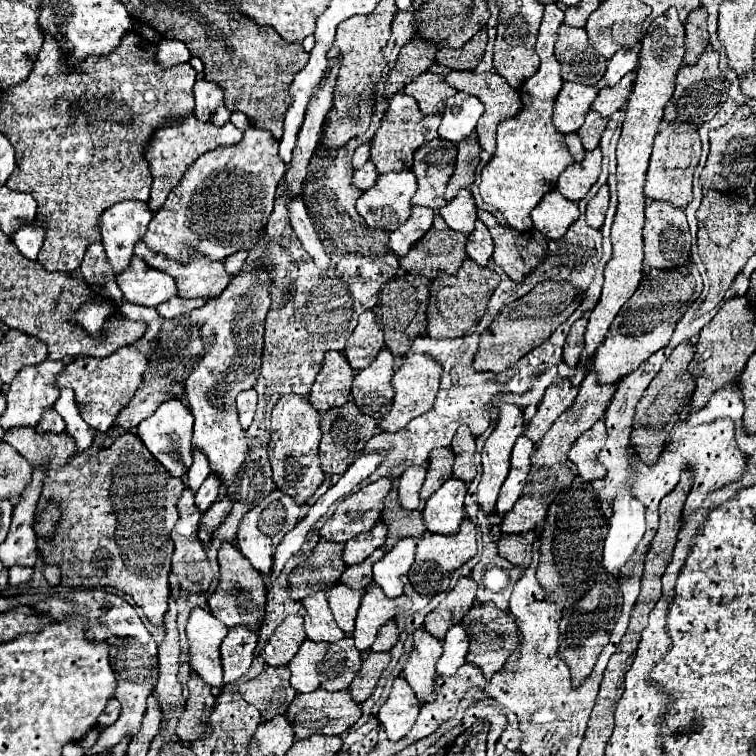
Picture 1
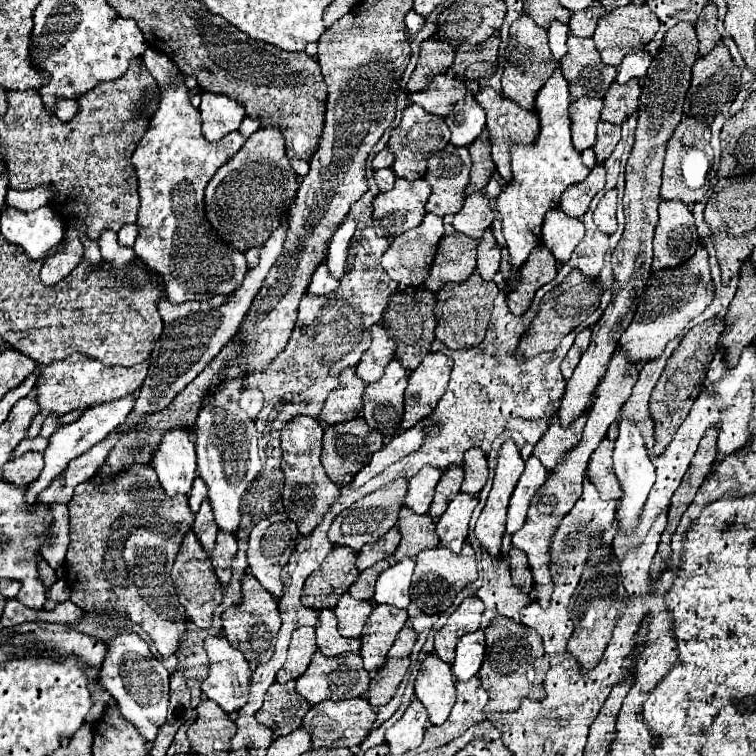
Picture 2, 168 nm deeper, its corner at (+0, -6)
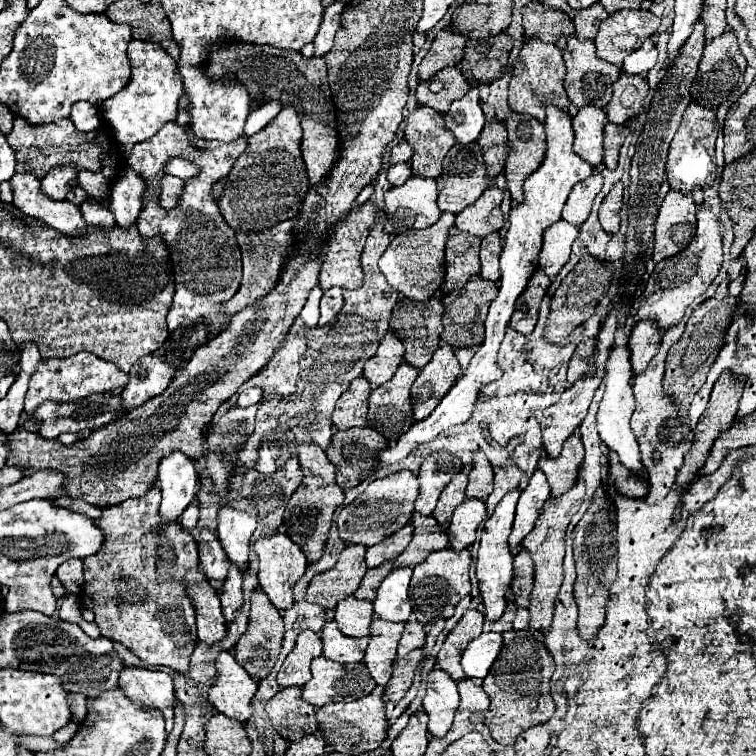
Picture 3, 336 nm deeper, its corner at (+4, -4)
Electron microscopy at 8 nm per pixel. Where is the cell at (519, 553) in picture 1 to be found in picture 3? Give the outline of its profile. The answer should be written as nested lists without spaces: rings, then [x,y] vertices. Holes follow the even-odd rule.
[[[523,549],[519,555],[515,555],[513,561],[515,575],[513,575],[513,599],[515,605],[521,609],[529,607],[529,595],[533,589],[533,559],[527,549]]]

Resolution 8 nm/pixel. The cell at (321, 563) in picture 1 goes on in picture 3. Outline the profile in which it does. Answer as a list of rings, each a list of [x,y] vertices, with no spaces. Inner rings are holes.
[[[347,545],[339,555],[339,561],[333,569],[319,573],[307,589],[307,601],[321,605],[325,609],[335,609],[337,603],[353,595],[369,569],[365,563],[365,545]]]

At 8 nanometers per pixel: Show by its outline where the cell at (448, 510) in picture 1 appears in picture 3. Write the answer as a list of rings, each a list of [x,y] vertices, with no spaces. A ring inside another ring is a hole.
[[[465,499],[453,513],[451,527],[447,531],[451,549],[453,551],[463,551],[469,545],[475,543],[475,533],[481,521],[487,519],[487,509],[485,501],[481,499]]]

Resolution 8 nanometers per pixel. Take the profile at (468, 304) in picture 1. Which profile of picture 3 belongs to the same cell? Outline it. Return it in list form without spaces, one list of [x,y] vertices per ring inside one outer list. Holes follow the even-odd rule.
[[[475,275],[461,291],[447,293],[443,297],[443,307],[445,307],[443,327],[445,327],[445,331],[443,331],[441,339],[445,343],[449,343],[451,347],[479,347],[485,339],[485,315],[495,297],[497,297],[497,285],[493,281],[481,279],[479,275]]]

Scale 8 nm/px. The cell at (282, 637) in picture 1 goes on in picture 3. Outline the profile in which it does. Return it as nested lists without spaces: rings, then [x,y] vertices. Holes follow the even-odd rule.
[[[301,631],[295,649],[287,655],[277,673],[277,683],[281,687],[303,687],[311,679],[311,661],[321,653],[321,637],[315,631]]]

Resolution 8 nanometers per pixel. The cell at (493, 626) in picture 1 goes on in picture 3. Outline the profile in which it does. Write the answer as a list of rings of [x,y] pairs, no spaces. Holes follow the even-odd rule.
[[[523,629],[503,633],[503,649],[493,669],[483,681],[483,689],[491,699],[489,711],[483,715],[483,723],[491,729],[491,735],[497,743],[509,745],[515,743],[517,735],[525,733],[529,727],[547,723],[553,717],[555,703],[551,697],[551,675],[555,671],[553,657],[549,655],[543,635]]]

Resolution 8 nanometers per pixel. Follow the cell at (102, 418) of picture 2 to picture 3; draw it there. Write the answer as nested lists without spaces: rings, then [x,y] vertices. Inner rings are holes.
[[[161,355],[141,357],[129,371],[129,383],[121,393],[127,409],[135,409],[141,403],[161,395],[173,381],[177,367],[165,361]]]

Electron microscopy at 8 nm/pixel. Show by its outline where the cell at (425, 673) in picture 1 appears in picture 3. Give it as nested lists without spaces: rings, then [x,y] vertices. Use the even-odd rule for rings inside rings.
[[[437,667],[427,673],[427,695],[423,699],[423,709],[429,715],[429,733],[433,737],[445,737],[453,715],[459,707],[459,693],[457,683],[439,671]]]

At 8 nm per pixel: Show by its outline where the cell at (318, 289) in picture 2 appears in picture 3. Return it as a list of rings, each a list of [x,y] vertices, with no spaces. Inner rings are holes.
[[[333,287],[329,289],[327,293],[323,293],[321,297],[321,319],[319,319],[319,325],[325,327],[333,321],[333,317],[339,315],[343,307],[343,291],[341,287]]]

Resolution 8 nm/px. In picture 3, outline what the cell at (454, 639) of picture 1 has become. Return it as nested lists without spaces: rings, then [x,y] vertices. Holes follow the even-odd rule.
[[[481,633],[475,637],[461,659],[463,671],[471,679],[485,679],[489,669],[493,667],[495,659],[499,657],[503,647],[503,635],[501,633]]]

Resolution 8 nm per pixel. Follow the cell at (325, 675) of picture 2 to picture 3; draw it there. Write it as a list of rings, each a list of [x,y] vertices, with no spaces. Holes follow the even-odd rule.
[[[317,657],[311,663],[313,679],[303,687],[303,699],[313,707],[323,707],[341,699],[359,699],[369,695],[377,683],[369,675],[363,663],[335,663],[325,657]]]

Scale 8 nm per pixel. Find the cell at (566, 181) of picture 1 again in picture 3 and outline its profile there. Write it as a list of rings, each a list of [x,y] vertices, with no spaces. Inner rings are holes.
[[[593,173],[589,179],[577,183],[575,189],[571,191],[565,207],[563,207],[563,219],[575,227],[581,227],[587,221],[587,217],[591,213],[593,199],[601,191],[601,187],[603,187],[601,173]]]

